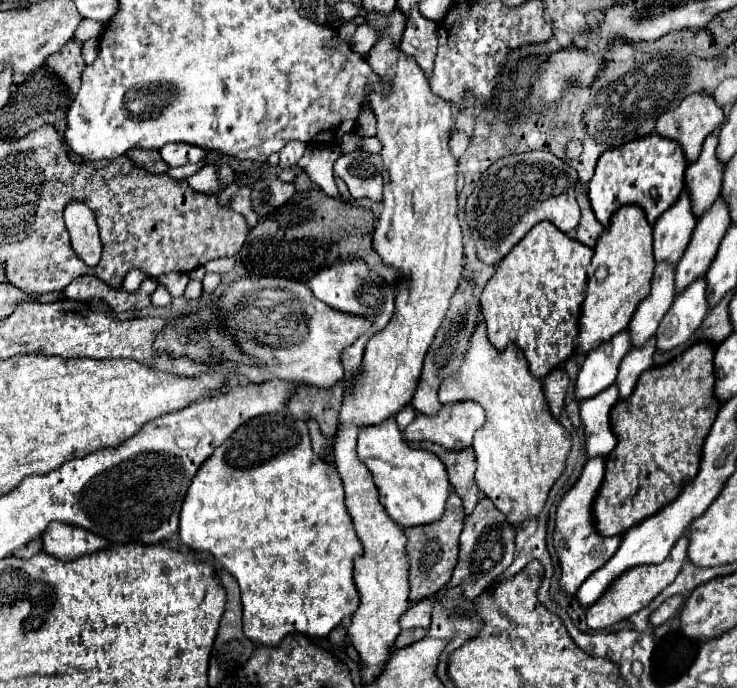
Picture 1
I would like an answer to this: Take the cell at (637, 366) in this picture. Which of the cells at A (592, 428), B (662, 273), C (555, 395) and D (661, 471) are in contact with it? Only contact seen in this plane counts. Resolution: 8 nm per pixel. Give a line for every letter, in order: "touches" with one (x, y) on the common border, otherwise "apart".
A: touches (618, 391)
B: touches (645, 342)
C: apart
D: touches (636, 383)

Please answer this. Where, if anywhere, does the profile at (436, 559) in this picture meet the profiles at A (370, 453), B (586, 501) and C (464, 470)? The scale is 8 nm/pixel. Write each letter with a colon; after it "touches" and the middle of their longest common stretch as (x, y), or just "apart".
A: touches (435, 520)
B: apart
C: touches (461, 501)

